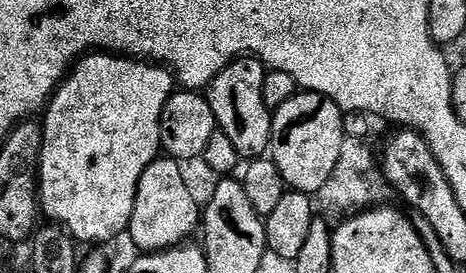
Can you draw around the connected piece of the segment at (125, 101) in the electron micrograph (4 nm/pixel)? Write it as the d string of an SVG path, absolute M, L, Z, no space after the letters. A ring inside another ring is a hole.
M86 53L73 64L61 86L57 88L49 106L43 112L43 149L41 150L41 164L37 170L37 198L41 201L41 215L46 220L52 221L65 229L78 244L93 243L89 245L101 245L97 243L109 243L116 235L124 236L129 229L129 222L135 209L135 197L139 189L139 177L158 158L161 151L161 118L163 117L163 105L171 98L175 90L175 80L172 71L168 67L154 65L148 61L131 59L123 55L112 53Z

